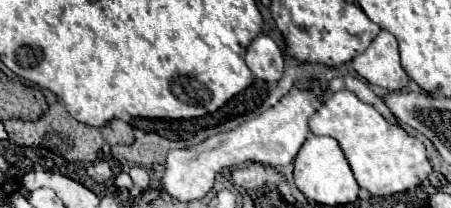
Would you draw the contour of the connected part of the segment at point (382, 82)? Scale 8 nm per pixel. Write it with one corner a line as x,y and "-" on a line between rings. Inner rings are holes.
380,30
372,44
352,60
352,68
370,84
386,90
402,90
408,84
408,74
400,66
396,38
386,30

